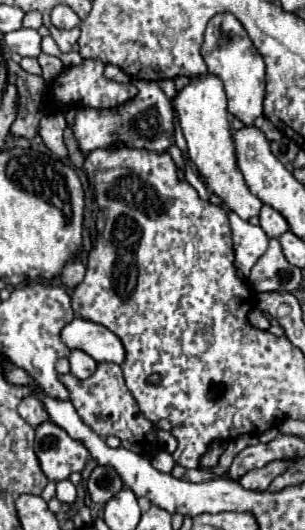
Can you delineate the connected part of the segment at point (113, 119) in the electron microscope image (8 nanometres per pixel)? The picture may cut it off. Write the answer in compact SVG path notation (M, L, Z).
M140 81L138 95L128 101L120 109L90 109L80 107L74 115L74 139L78 143L78 149L82 153L88 153L98 147L110 147L118 141L130 145L130 147L146 147L150 151L166 151L174 143L174 109L170 99L164 95L164 91L158 87L156 81Z

